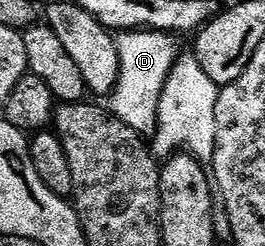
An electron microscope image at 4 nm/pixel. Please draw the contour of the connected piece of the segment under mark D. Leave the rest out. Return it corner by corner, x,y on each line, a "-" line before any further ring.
127,30
117,35
120,52
120,80
116,88
108,95
108,109
128,128
137,130
146,136
158,125
158,105
164,92
164,84
178,63
180,49
179,39
173,34
159,30

